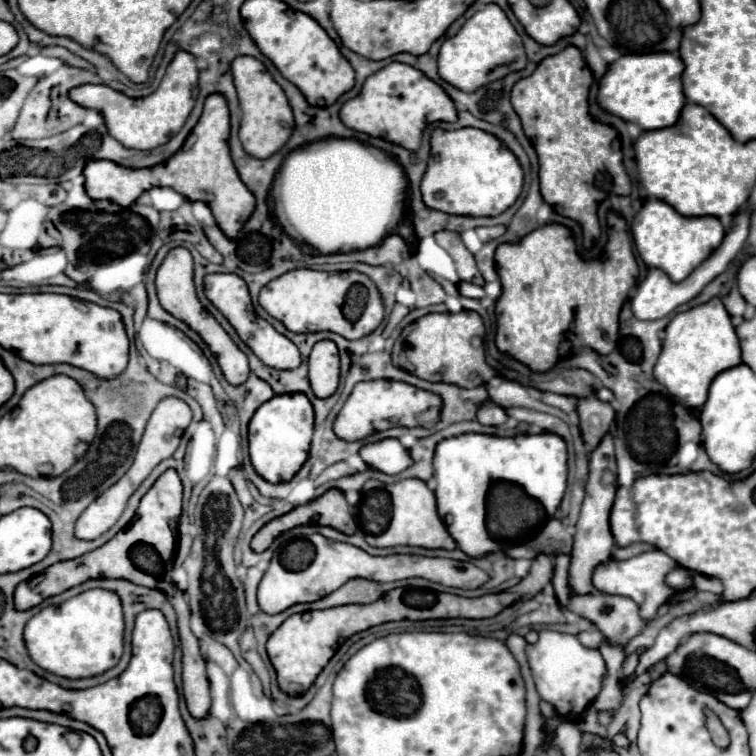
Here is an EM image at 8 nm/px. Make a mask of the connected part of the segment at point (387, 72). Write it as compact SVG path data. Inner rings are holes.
M389 63L369 75L361 93L341 107L341 121L359 133L387 139L403 149L417 151L423 129L435 121L457 121L457 111L449 95L421 71L405 63Z

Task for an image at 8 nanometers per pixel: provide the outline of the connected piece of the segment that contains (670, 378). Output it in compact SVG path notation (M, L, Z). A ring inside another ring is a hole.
M719 297L709 299L703 305L677 313L665 329L663 351L655 365L655 379L667 387L689 409L697 409L707 401L707 389L717 373L741 363L739 339L731 317Z

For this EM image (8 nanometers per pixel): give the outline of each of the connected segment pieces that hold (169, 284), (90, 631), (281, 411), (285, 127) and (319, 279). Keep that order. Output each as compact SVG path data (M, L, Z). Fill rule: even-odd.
M175 247L167 253L165 261L161 263L161 267L157 269L157 279L155 279L155 287L157 287L157 295L159 295L159 303L161 307L171 313L173 317L181 319L183 323L187 323L193 331L197 331L201 335L201 339L207 343L207 347L211 349L211 353L215 355L225 379L231 385L243 385L249 377L249 365L247 365L247 357L245 353L231 341L231 337L223 331L223 327L213 319L213 315L203 309L203 305L197 299L195 293L195 285L193 285L193 259L191 253L185 247Z
M91 589L91 591L79 593L71 599L67 599L65 603L61 603L57 607L51 605L51 607L39 611L25 625L23 637L25 637L25 647L27 647L33 663L37 663L41 669L55 673L59 677L67 677L67 679L85 679L85 677L101 675L119 663L121 653L123 653L123 627L125 625L123 625L123 611L121 611L119 597L113 591Z
M303 393L275 395L265 401L249 423L249 455L255 471L269 483L291 481L307 459L313 437L313 407Z
M237 57L231 63L231 73L233 73L237 97L239 97L239 107L243 111L239 141L247 155L257 157L257 159L267 159L287 143L295 127L289 101L283 89L273 81L271 73L265 69L265 65L257 61L255 57Z
M295 269L265 285L259 293L259 305L275 319L279 319L293 333L315 333L315 331L333 331L349 341L357 341L373 333L383 321L383 301L373 285L373 303L371 315L359 315L355 321L349 321L343 315L345 295L351 287L351 281L345 273L327 273L327 271L311 271L311 269Z

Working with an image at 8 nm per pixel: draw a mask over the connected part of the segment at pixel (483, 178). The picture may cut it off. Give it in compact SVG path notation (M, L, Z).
M463 127L431 133L431 157L421 181L423 203L451 215L495 217L507 211L523 189L523 169L517 157L491 133Z

